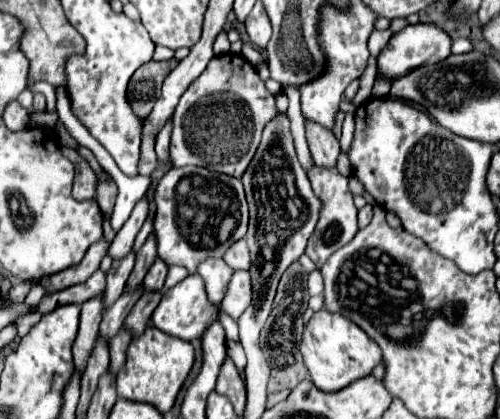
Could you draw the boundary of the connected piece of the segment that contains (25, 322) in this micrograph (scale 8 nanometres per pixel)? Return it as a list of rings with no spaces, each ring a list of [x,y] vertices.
[[[38,312],[38,314],[28,314],[28,316],[18,318],[18,320],[16,320],[16,326],[18,326],[18,336],[28,334],[28,332],[30,332],[30,328],[32,328],[34,324],[38,324],[38,322],[40,322],[40,318],[42,318],[42,314],[40,314],[40,312]]]

